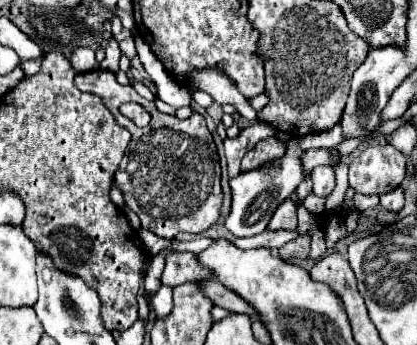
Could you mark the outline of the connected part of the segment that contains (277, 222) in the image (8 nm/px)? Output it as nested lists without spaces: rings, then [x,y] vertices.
[[[285,200],[283,204],[279,204],[279,208],[275,210],[269,226],[269,230],[295,230],[297,228],[297,204],[293,200]]]

